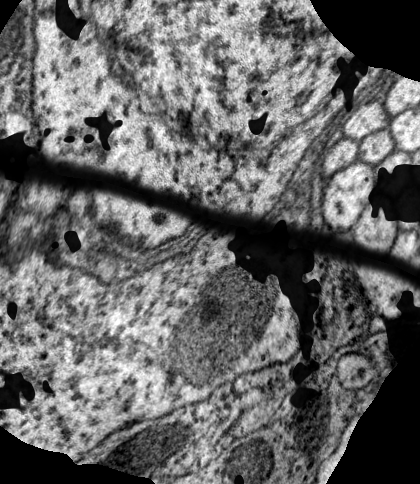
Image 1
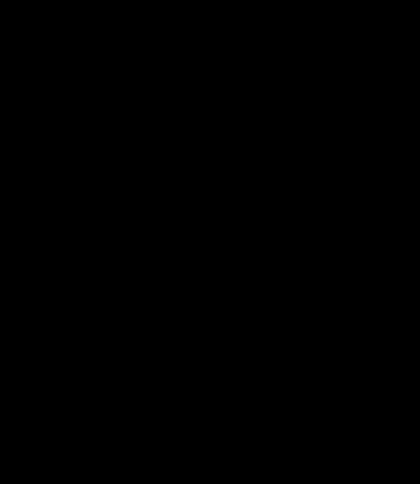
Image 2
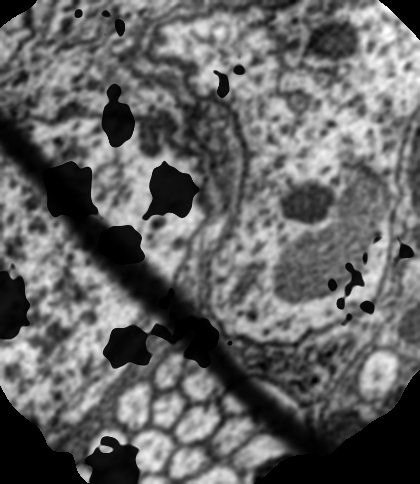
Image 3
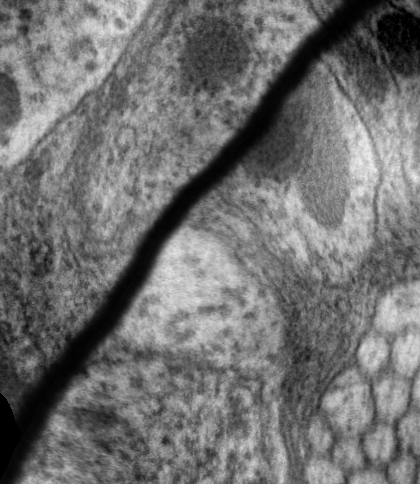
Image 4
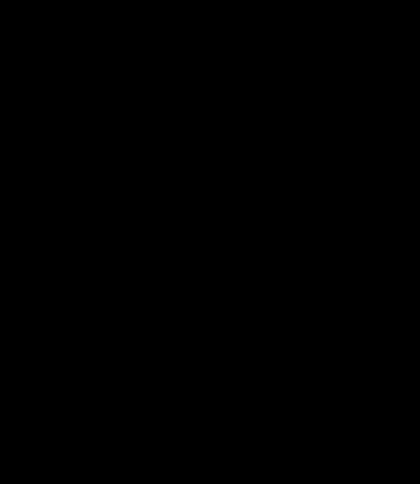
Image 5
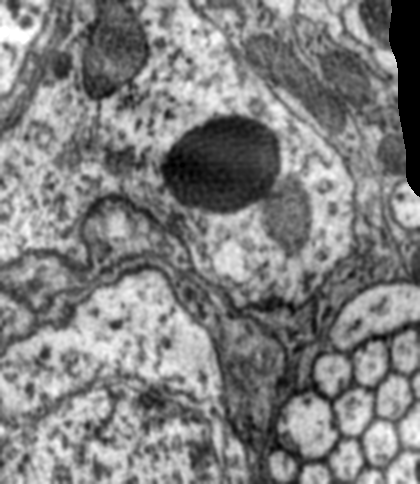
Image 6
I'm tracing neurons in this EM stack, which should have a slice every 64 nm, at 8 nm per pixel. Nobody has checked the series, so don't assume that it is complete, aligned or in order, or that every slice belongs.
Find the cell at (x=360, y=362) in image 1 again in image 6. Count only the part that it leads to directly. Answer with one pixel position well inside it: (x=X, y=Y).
(x=413, y=202)

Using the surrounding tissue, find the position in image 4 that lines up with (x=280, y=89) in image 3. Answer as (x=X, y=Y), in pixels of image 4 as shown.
(x=216, y=124)

